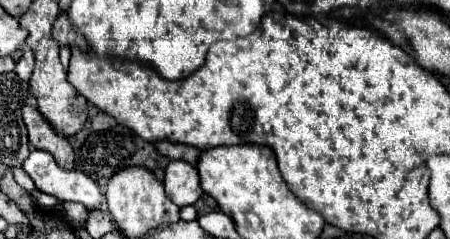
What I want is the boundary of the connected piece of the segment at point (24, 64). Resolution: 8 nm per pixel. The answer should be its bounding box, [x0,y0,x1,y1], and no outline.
[16,49,34,81]

